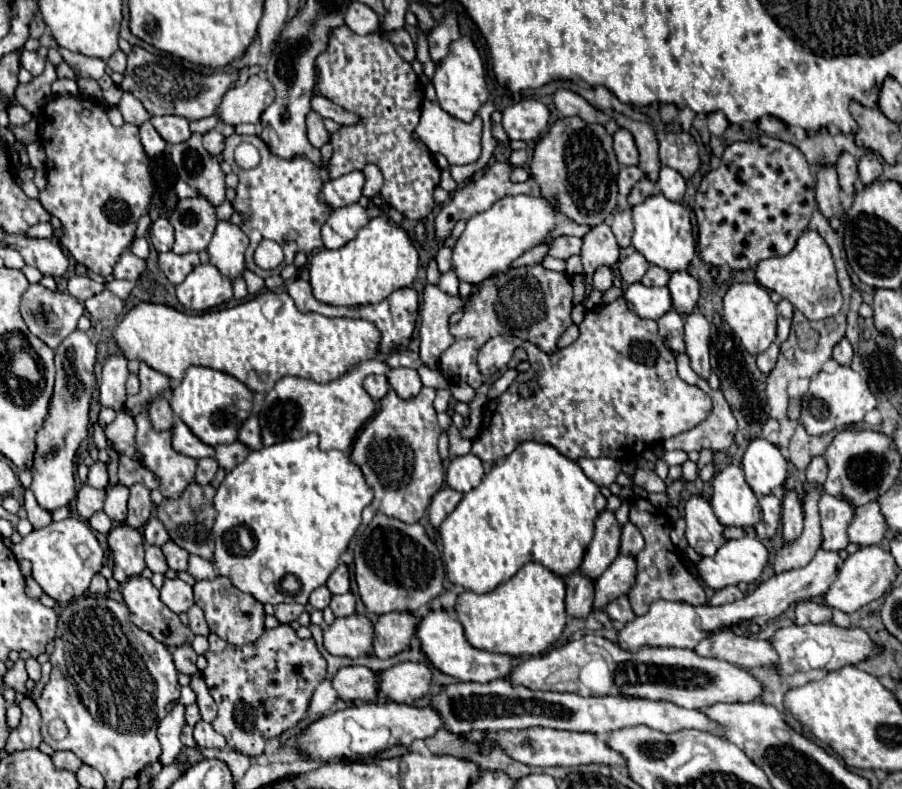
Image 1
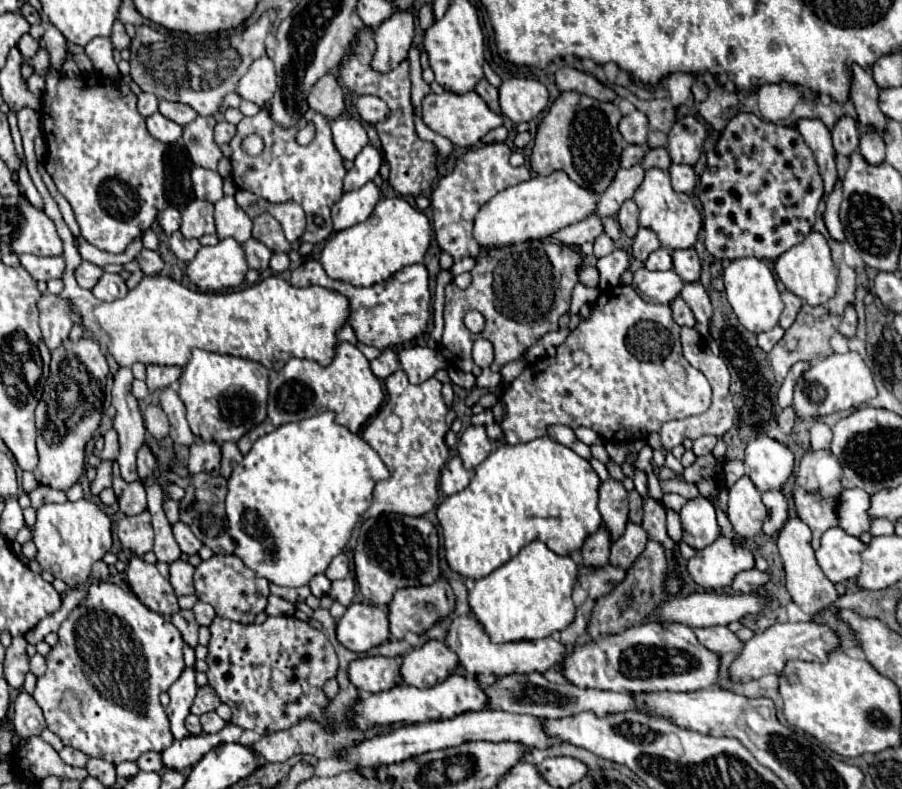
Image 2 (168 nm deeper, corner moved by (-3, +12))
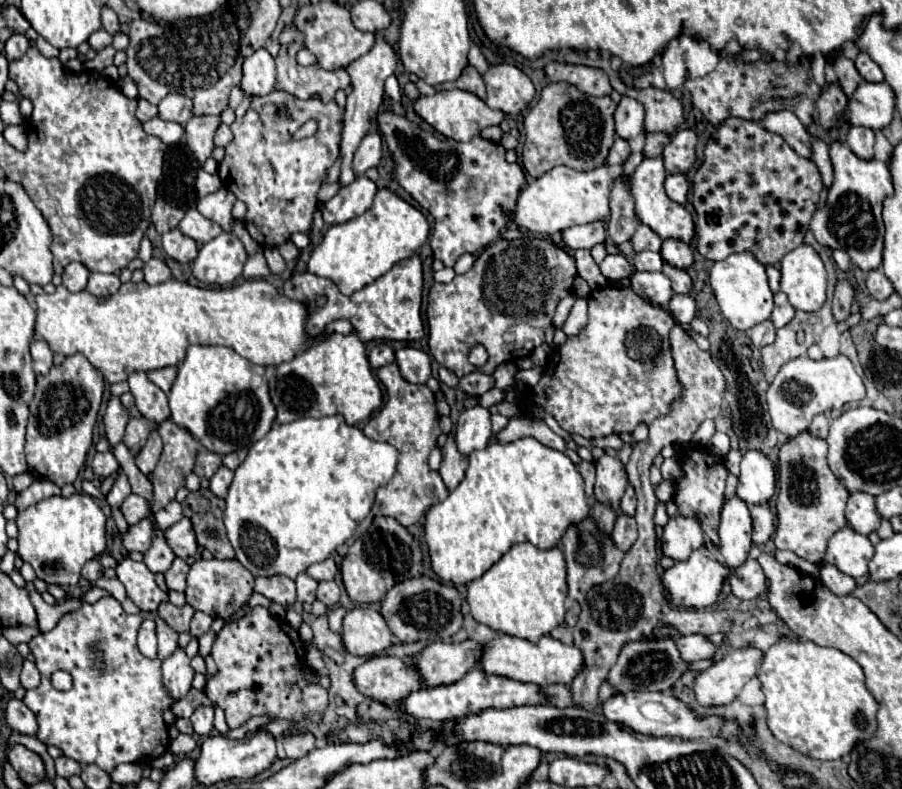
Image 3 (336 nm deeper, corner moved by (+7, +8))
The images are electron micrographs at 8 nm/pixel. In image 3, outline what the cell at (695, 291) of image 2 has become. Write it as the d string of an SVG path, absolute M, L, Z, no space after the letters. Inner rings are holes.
M665 262L665 270L663 270L663 274L667 274L667 276L671 278L671 282L673 282L673 290L675 290L677 294L689 294L689 292L691 292L691 278L689 278L687 270L669 266L669 264Z

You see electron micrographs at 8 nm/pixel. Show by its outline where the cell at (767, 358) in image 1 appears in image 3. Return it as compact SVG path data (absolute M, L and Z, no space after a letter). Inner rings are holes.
M765 320L765 322L757 324L757 326L753 326L749 330L749 338L753 340L753 344L757 348L763 348L763 346L771 344L775 340L775 326L773 326L773 322L771 320Z

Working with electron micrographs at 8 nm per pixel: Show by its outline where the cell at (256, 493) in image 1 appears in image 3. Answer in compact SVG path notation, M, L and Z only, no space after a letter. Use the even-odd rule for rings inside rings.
M341 414L273 424L273 428L249 448L247 458L235 470L225 498L225 528L237 560L253 576L283 574L293 580L311 564L323 562L337 546L353 536L357 524L371 512L375 488L385 486L393 478L397 456L399 452L393 446L367 438L359 426L349 426Z

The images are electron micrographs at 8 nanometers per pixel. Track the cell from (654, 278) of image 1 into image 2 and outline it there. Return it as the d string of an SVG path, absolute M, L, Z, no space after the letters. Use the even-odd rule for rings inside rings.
M659 248L659 250L651 252L645 266L647 266L647 270L671 270L673 268L671 252L667 248Z

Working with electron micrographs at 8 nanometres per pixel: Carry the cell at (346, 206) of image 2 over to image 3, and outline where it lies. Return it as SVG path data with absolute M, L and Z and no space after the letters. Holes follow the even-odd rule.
M359 176L353 184L343 186L335 198L323 204L323 220L327 226L343 224L351 218L361 216L373 204L377 186L367 176Z

